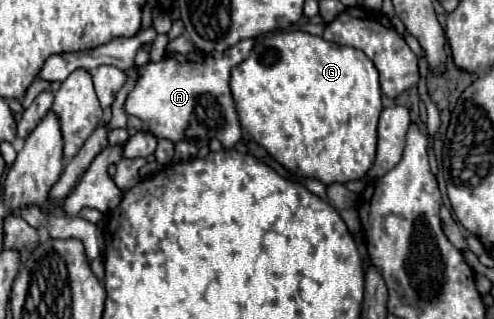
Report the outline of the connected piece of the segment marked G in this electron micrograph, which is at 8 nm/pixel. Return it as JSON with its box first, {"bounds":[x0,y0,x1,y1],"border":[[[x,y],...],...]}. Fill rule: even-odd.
{"bounds":[230,31,382,185],"border":[[[302,31],[260,35],[248,59],[232,69],[230,89],[242,129],[294,175],[332,185],[362,179],[372,167],[382,91],[374,63],[360,49],[328,43]]]}

